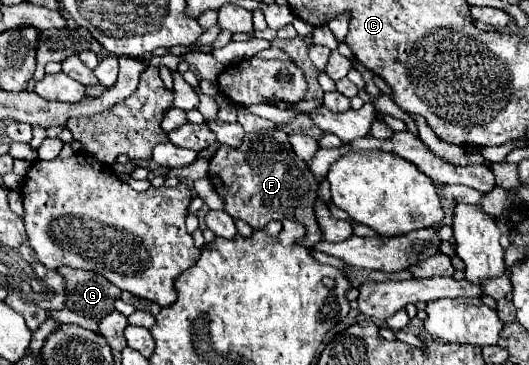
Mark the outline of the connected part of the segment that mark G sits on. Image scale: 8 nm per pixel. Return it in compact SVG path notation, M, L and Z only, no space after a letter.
M60 267L58 273L66 283L66 307L70 311L90 319L102 319L114 311L114 301L120 297L120 289L104 275L70 267Z

